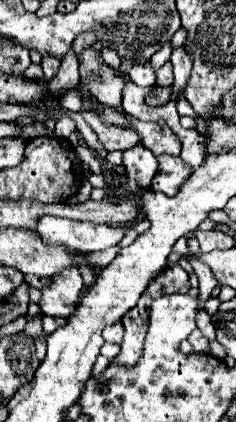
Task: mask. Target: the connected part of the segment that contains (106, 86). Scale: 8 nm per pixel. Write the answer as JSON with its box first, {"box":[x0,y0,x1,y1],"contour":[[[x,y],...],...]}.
{"box":[81,46,125,106],"contour":[[[89,46],[83,52],[81,62],[81,86],[87,94],[91,94],[97,102],[109,106],[121,106],[121,92],[125,88],[125,80],[111,70],[105,60]]]}

